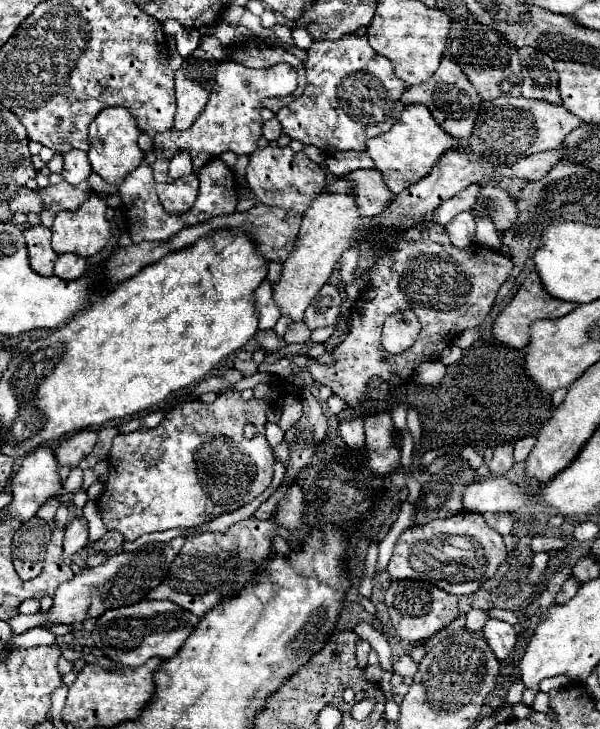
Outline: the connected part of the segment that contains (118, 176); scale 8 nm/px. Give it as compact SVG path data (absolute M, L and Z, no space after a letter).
M106 108L102 110L94 122L90 124L90 150L88 150L88 158L92 164L92 170L106 180L108 184L120 184L126 174L130 174L144 158L144 152L138 148L136 140L138 140L138 126L136 122L132 122L132 116L128 114L128 110L118 108Z

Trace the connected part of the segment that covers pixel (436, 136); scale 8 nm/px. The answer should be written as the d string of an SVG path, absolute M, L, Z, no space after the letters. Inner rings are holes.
M414 104L404 108L400 120L388 132L372 138L372 142L368 142L366 152L376 162L376 168L384 174L386 186L394 194L400 194L414 182L428 176L432 166L440 160L442 154L456 148L460 148L460 142L440 128L440 124L434 120L430 110L422 104Z

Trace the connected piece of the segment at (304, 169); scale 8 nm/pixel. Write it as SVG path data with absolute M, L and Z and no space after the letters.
M268 146L268 148L258 148L250 154L250 162L246 168L246 182L262 204L292 208L304 214L312 204L312 200L324 190L326 174L304 152L294 152L292 148Z

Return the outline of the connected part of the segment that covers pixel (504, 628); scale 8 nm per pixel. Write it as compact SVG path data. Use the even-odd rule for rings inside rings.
M488 620L484 626L484 638L492 646L498 660L506 660L512 648L516 646L516 632L514 626L502 622L502 620Z

